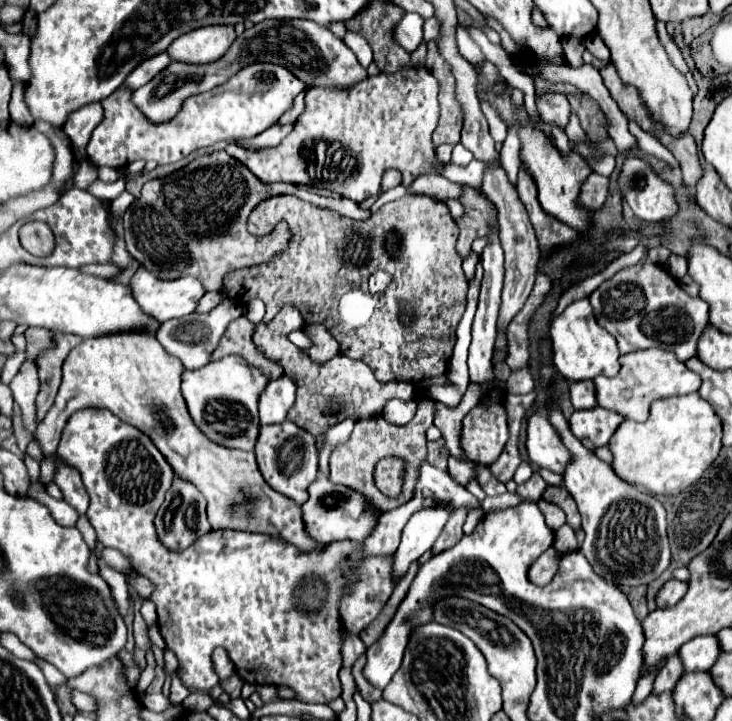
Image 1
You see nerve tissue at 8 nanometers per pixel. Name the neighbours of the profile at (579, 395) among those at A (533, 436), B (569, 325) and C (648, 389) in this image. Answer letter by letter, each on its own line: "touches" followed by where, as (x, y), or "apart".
A: apart
B: touches (581, 380)
C: touches (595, 392)

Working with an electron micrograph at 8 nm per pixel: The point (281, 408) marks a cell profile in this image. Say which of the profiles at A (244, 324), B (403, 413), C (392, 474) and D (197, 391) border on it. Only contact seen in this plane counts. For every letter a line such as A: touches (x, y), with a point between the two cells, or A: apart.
A: touches (276, 378)
B: apart
C: apart
D: touches (258, 403)

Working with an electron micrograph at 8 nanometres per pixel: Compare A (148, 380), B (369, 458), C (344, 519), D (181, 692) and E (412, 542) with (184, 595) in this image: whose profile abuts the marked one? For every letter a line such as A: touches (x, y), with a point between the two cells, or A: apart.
A: touches (116, 416)
B: touches (413, 492)
C: touches (355, 541)
D: touches (182, 681)
E: touches (412, 515)

